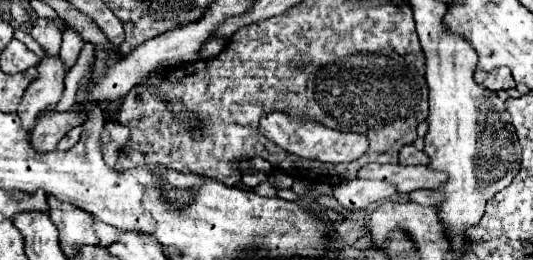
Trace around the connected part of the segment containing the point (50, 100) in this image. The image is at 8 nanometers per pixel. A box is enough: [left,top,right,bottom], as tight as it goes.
[16,56,66,130]

